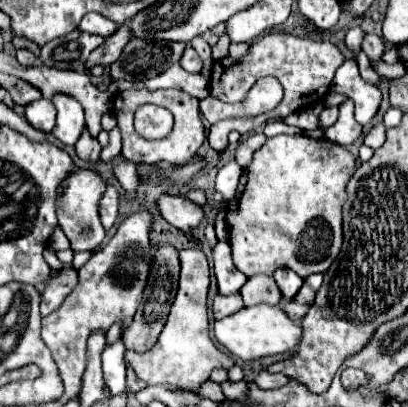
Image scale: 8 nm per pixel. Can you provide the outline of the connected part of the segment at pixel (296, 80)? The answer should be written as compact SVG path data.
M269 33L269 35L261 37L259 41L255 41L251 45L249 53L241 61L221 61L221 63L217 63L213 67L213 73L211 73L211 95L221 99L221 101L241 101L247 95L247 85L253 85L259 77L265 77L265 75L277 77L283 85L285 95L283 95L283 101L269 113L263 113L263 115L253 117L253 119L225 119L225 121L219 121L219 123L211 125L211 131L209 131L209 137L207 137L209 145L215 151L225 151L227 145L229 145L227 135L229 135L231 129L235 129L239 133L251 133L259 125L269 121L271 117L277 117L277 119L287 117L287 115L295 113L297 109L306 109L323 101L323 97L331 89L335 69L343 61L345 61L345 57L341 55L341 51L329 41L325 43L325 41L301 39L301 37L287 35L287 33Z

